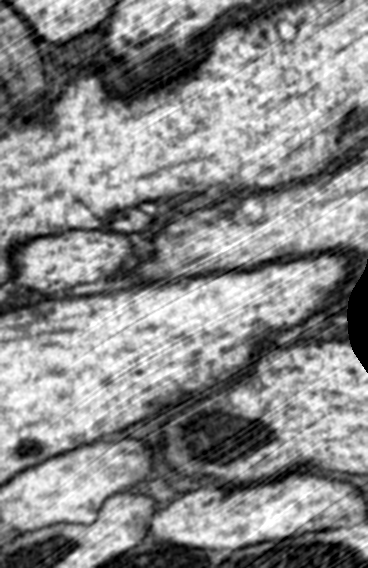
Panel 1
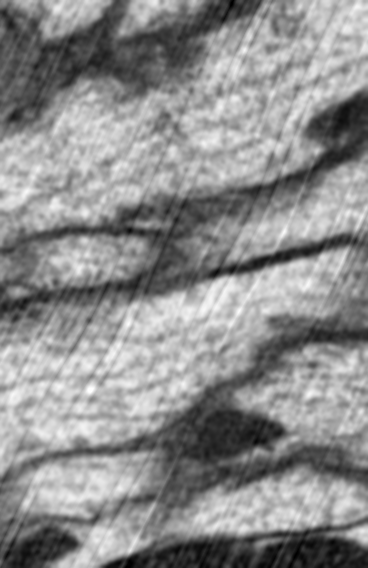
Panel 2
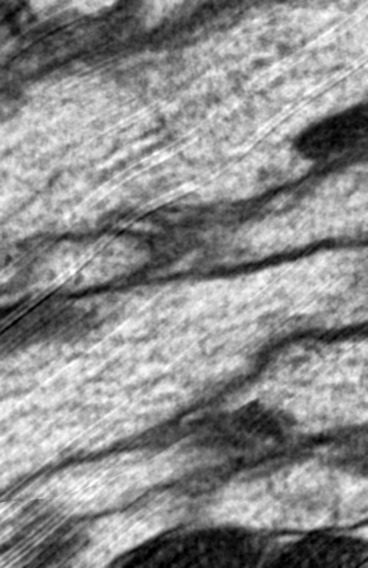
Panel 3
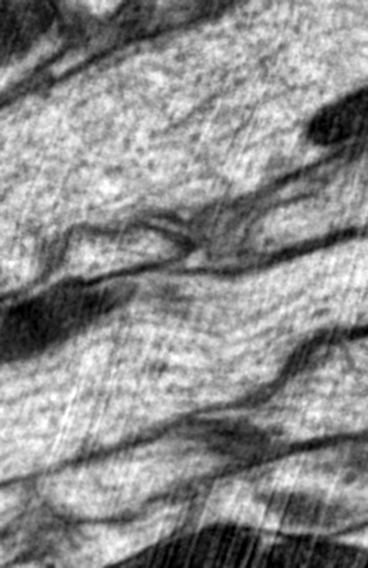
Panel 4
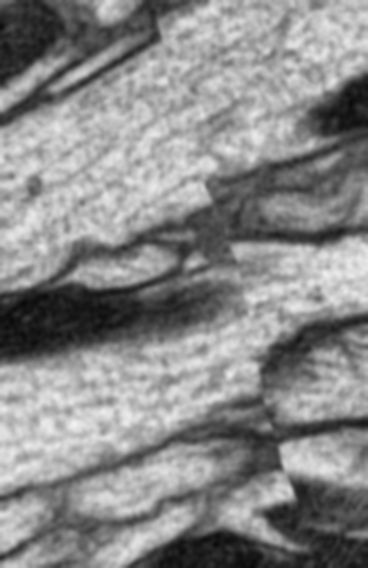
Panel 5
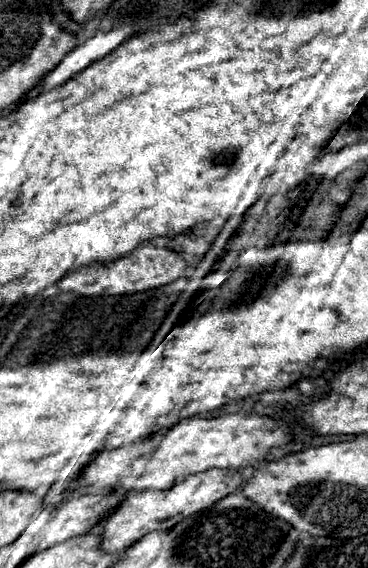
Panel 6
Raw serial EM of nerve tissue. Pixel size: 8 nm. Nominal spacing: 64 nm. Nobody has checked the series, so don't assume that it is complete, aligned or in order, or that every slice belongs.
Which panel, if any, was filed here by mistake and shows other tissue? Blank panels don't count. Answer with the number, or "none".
none

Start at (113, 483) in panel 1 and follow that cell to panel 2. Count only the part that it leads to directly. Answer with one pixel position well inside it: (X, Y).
(83, 485)

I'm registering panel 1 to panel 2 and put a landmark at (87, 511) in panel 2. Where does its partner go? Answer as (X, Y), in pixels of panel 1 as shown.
(88, 511)

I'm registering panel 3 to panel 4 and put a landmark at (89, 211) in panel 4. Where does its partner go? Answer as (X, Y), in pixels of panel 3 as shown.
(72, 221)

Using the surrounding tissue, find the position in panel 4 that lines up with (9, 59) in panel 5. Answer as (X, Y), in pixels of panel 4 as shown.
(17, 34)

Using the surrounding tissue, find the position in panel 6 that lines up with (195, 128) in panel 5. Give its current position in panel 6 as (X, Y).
(190, 160)

